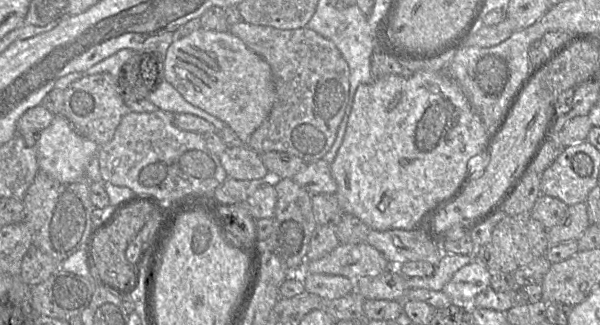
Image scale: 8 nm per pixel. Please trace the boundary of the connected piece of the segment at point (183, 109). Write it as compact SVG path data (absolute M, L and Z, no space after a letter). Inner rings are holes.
M162 79L159 86L151 92L147 99L159 109L171 113L190 113L212 123L216 131L226 123L206 111L192 105L166 80Z

